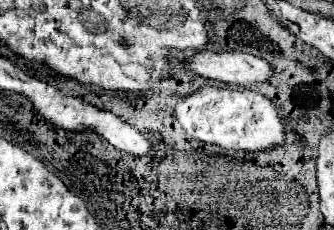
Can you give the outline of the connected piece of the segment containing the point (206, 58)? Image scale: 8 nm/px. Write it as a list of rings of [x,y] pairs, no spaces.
[[[198,52],[194,60],[186,64],[194,74],[202,78],[212,78],[236,88],[250,88],[254,84],[268,82],[274,68],[252,54],[244,52]]]

